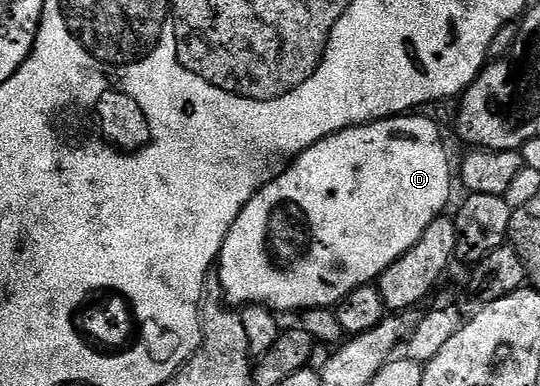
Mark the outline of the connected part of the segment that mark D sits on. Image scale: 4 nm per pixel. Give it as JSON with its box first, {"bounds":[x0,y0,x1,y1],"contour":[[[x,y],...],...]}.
{"bounds":[216,112,450,310],"contour":[[[410,112],[405,116],[381,118],[378,122],[365,122],[363,126],[353,126],[336,132],[332,136],[313,142],[303,154],[298,155],[280,174],[275,174],[269,184],[236,216],[222,250],[218,253],[216,273],[222,285],[222,298],[231,307],[266,306],[269,310],[325,310],[337,307],[348,292],[361,286],[369,286],[392,265],[404,252],[408,252],[424,236],[434,219],[443,213],[450,202],[450,158],[446,155],[446,146],[442,143],[442,134],[430,118],[421,118],[421,113]]]}

